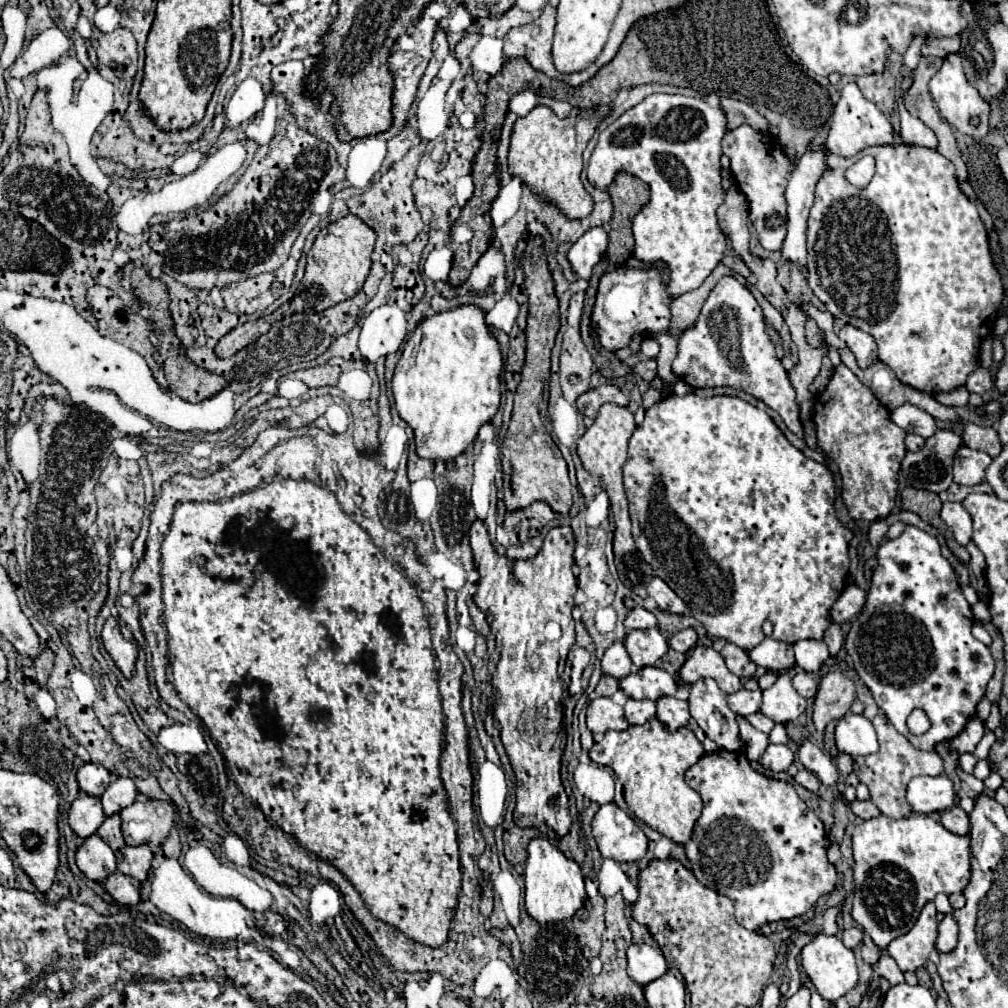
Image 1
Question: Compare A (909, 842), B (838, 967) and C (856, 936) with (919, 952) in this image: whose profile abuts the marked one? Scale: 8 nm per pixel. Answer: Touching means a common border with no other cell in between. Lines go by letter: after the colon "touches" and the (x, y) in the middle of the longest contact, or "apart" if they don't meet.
A: touches (912, 926)
B: apart
C: apart

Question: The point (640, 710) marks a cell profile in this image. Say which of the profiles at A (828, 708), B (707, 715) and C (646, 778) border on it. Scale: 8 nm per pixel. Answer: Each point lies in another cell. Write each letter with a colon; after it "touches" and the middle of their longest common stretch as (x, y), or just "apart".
A: apart
B: apart
C: touches (643, 723)

